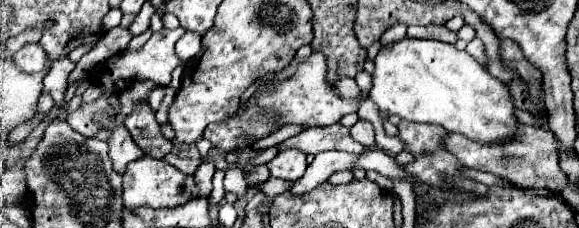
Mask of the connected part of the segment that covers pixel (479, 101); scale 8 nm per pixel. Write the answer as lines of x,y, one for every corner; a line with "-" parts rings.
404,37
384,45
374,59
370,99
388,115
416,123
436,123
472,141
504,141
516,133
508,87
488,75
472,55
442,41

